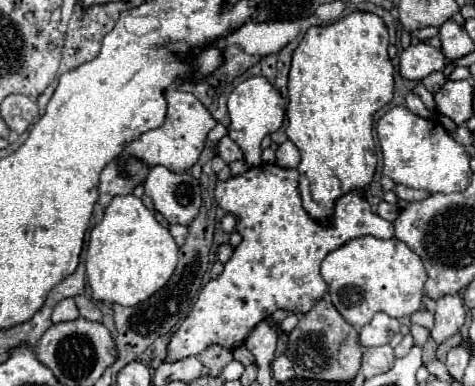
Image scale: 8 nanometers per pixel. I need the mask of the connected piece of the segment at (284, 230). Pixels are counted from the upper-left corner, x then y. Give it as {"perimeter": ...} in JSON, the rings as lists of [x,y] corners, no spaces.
{"perimeter":[[[261,164],[227,182],[217,182],[215,200],[237,218],[237,232],[243,236],[243,242],[233,250],[221,276],[199,292],[193,310],[173,332],[167,344],[167,358],[171,362],[199,356],[211,344],[233,350],[247,340],[261,320],[279,308],[301,314],[309,312],[329,290],[319,272],[321,260],[329,252],[365,234],[375,238],[393,238],[395,234],[393,224],[373,214],[367,200],[357,192],[337,200],[335,224],[331,228],[321,226],[301,206],[297,170],[277,164]]]}

